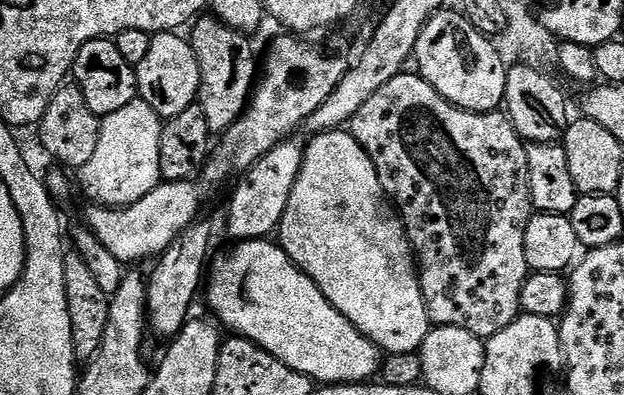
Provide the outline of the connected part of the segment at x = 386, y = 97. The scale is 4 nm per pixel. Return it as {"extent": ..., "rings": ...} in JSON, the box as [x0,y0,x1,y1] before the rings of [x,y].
{"extent":[348,72,534,340],"rings":[[[403,72],[396,75],[392,80],[388,80],[388,84],[384,84],[384,88],[380,88],[372,96],[368,96],[366,103],[350,119],[348,133],[362,145],[364,152],[368,152],[368,156],[378,173],[382,190],[387,199],[392,200],[402,223],[406,226],[410,247],[414,249],[416,255],[422,295],[426,301],[426,311],[431,323],[434,326],[464,328],[483,340],[488,340],[492,336],[496,336],[496,332],[508,328],[508,324],[516,321],[522,310],[522,289],[526,279],[532,273],[528,260],[524,256],[524,232],[528,228],[534,210],[534,205],[530,199],[527,143],[518,135],[516,128],[510,123],[510,119],[502,112],[473,114],[471,110],[462,110],[459,106],[454,106],[448,100],[444,100],[444,96],[440,96],[440,92],[436,92],[436,88],[432,88],[432,84],[425,82],[421,74]]]}

